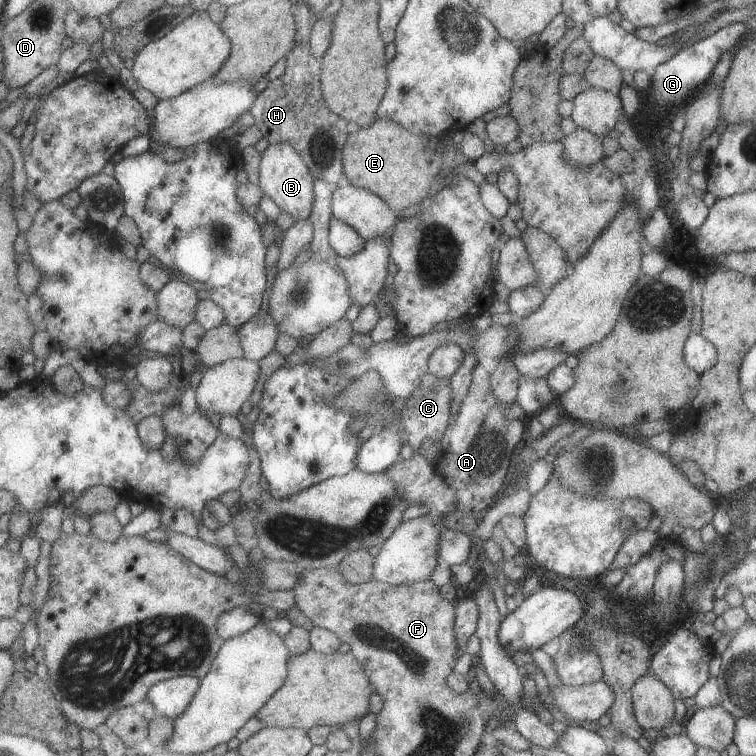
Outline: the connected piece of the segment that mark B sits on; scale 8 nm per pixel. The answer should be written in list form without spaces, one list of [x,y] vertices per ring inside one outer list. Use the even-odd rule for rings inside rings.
[[[288,143],[271,145],[262,154],[260,165],[260,186],[280,211],[288,213],[295,222],[309,219],[315,204],[315,178],[301,154]]]

